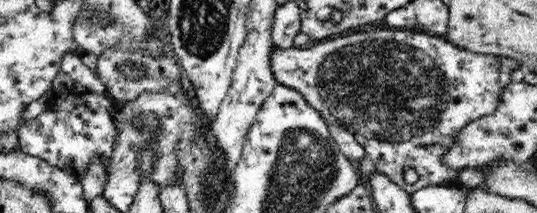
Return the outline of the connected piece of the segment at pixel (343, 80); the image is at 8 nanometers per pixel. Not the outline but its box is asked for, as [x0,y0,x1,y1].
[271,28,513,194]

